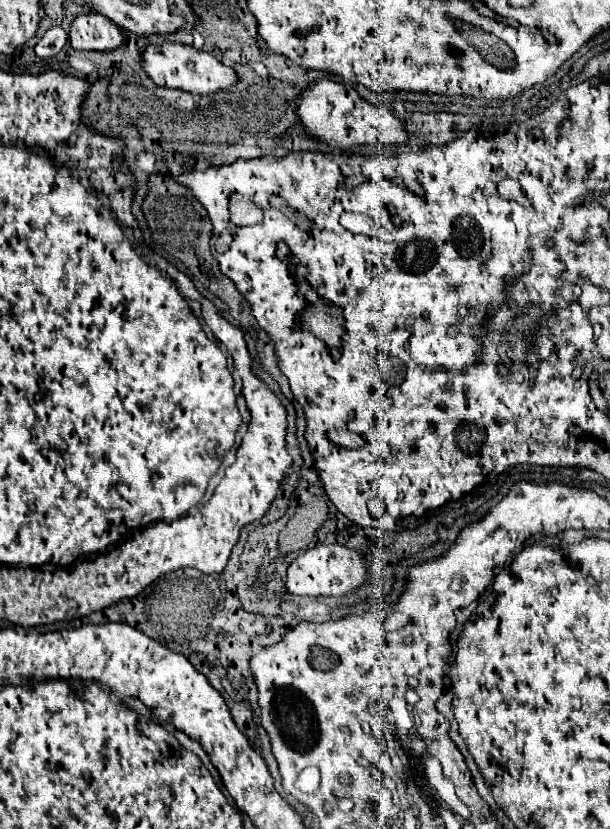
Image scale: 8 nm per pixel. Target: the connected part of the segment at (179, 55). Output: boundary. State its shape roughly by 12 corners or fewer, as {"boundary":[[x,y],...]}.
{"boundary":[[178,42],[150,44],[142,70],[162,88],[212,94],[236,74]]}

